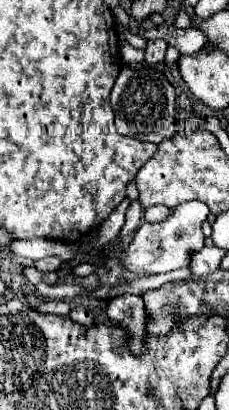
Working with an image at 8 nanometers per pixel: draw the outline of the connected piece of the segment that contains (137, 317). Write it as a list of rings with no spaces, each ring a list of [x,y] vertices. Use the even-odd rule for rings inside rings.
[[[124,294],[108,302],[106,316],[116,322],[118,326],[126,328],[130,334],[128,350],[136,356],[144,354],[144,336],[146,336],[146,310],[140,296]]]

